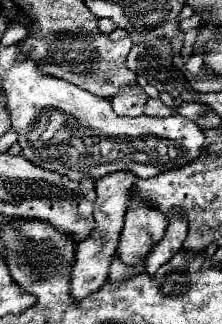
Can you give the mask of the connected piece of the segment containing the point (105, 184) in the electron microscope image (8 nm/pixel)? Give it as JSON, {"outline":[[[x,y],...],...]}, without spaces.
{"outline":[[[110,173],[110,175],[96,181],[96,193],[98,193],[96,203],[94,203],[96,229],[90,233],[88,239],[84,239],[76,245],[76,265],[74,265],[72,287],[70,287],[74,301],[80,301],[88,293],[98,291],[102,287],[102,283],[106,283],[110,261],[112,261],[112,255],[118,247],[120,231],[122,231],[122,225],[124,225],[128,191],[134,185],[134,181],[136,181],[134,175],[130,175],[130,173]]]}

